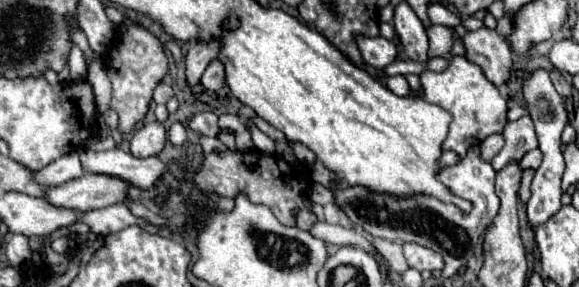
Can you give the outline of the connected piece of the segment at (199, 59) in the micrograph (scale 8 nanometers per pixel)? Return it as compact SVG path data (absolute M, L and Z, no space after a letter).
M194 42L186 54L186 78L188 86L196 86L206 70L206 66L218 56L220 44L218 42Z

